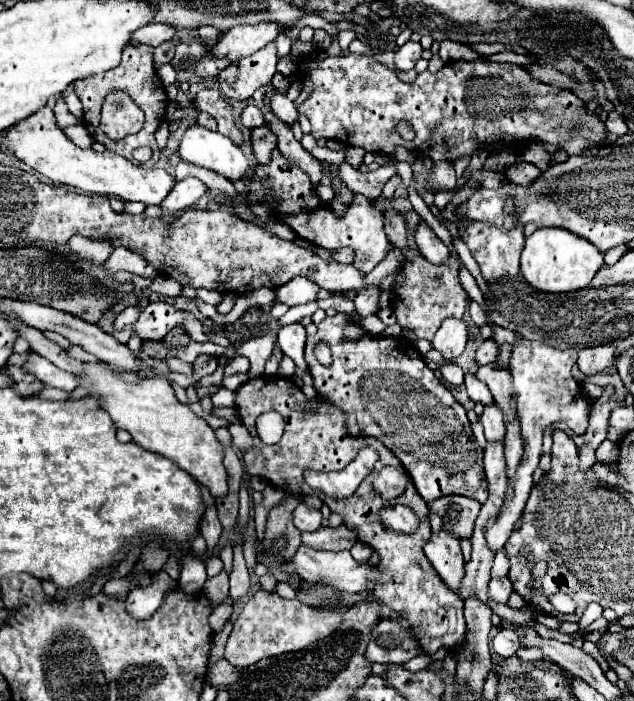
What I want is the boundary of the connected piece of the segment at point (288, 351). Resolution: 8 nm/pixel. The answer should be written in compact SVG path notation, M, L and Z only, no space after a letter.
M291 323L279 329L277 343L281 345L283 353L295 361L295 365L303 371L309 373L307 363L303 359L303 349L305 349L305 327L299 323Z

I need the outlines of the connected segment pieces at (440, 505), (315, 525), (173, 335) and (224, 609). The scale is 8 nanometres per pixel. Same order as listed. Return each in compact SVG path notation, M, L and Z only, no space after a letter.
M449 495L431 503L431 509L443 519L443 527L455 533L459 539L471 537L475 519L479 515L479 503L469 497Z
M301 503L293 513L293 523L299 531L317 531L321 527L321 521L323 521L321 511L305 503Z
M179 327L173 329L171 333L168 333L163 339L163 343L169 343L169 345L185 345L189 342L189 335L185 335Z
M221 603L219 607L213 609L209 621L211 621L211 627L213 627L215 633L225 625L225 621L231 617L231 613L233 613L233 605L231 603Z

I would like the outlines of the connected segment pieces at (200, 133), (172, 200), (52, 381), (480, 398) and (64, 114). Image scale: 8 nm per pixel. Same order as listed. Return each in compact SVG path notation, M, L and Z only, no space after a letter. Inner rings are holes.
M197 123L185 131L179 153L183 161L211 169L227 179L243 179L249 171L247 157L229 137Z
M187 177L183 181L175 181L171 193L167 195L167 199L161 203L163 207L163 221L173 219L175 215L179 215L183 209L195 205L203 195L207 193L207 187L203 185L203 181L199 181L197 177Z
M31 355L25 363L25 369L31 371L37 379L41 379L49 387L59 387L59 389L65 389L65 391L73 391L77 387L77 379L71 373L61 371L51 361L41 359L41 355Z
M465 373L465 387L467 387L467 393L469 397L475 401L475 403L493 403L493 397L491 397L491 391L487 391L487 385L481 383L475 375L471 373Z
M59 95L59 97L57 97L57 103L53 109L53 112L56 117L57 125L62 131L71 125L76 125L77 123L82 122L81 119L79 122L79 119L72 117L67 109L67 105L65 105L65 97L63 97L63 95Z

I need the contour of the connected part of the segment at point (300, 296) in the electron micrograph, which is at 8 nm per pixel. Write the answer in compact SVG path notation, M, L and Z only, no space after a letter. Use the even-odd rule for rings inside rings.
M299 277L299 279L293 279L289 285L285 283L283 287L275 289L275 303L285 303L289 307L303 305L303 303L315 301L317 291L319 291L319 287L315 283Z

